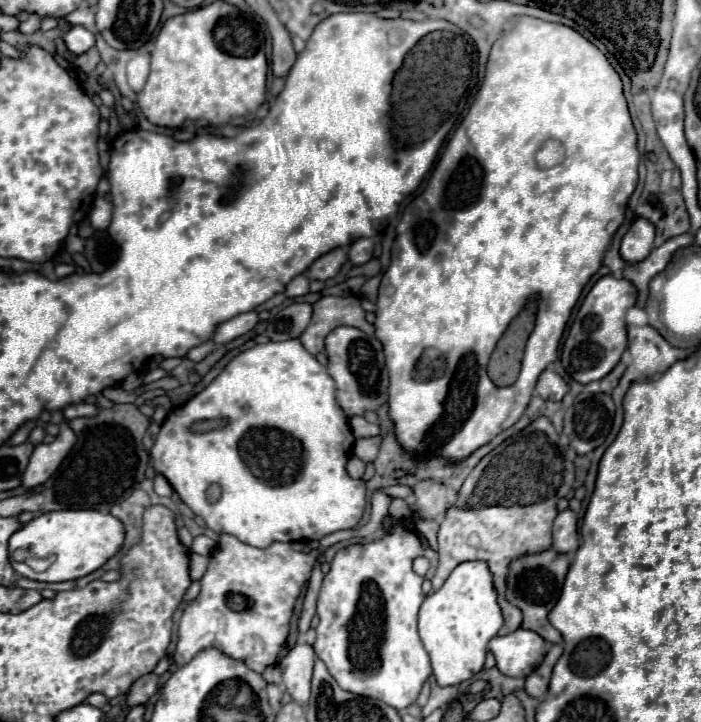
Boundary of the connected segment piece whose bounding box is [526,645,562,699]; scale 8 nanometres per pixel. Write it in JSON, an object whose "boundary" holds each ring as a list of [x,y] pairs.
{"boundary":[[[552,645],[548,655],[544,657],[544,661],[534,669],[534,673],[526,679],[526,693],[534,699],[542,699],[548,691],[548,683],[550,683],[550,675],[552,675],[552,667],[556,665],[556,661],[562,655],[562,645]]]}

